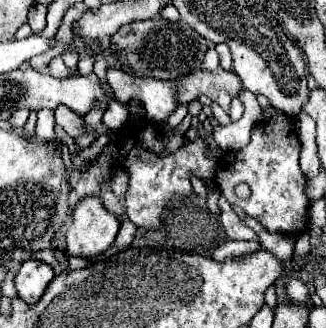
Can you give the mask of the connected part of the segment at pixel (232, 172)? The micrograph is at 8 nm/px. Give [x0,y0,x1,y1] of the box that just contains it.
[217,115,309,235]

